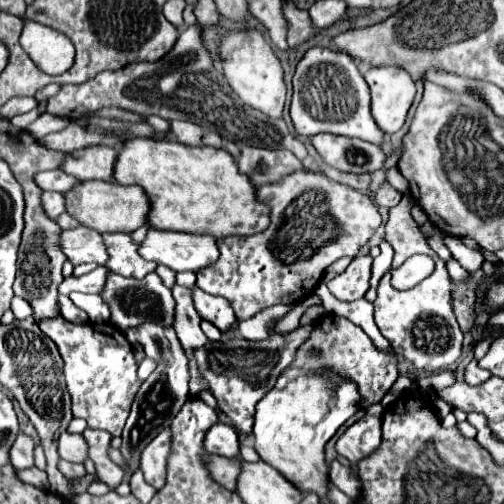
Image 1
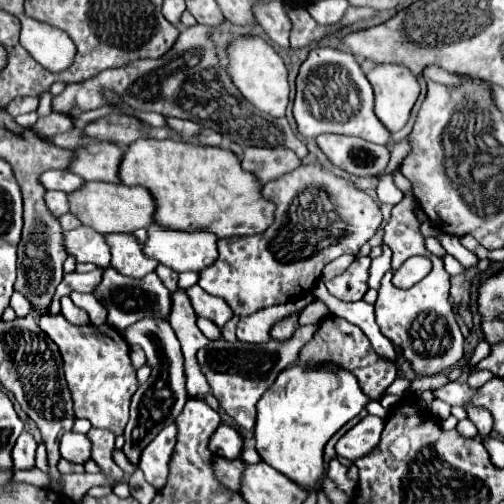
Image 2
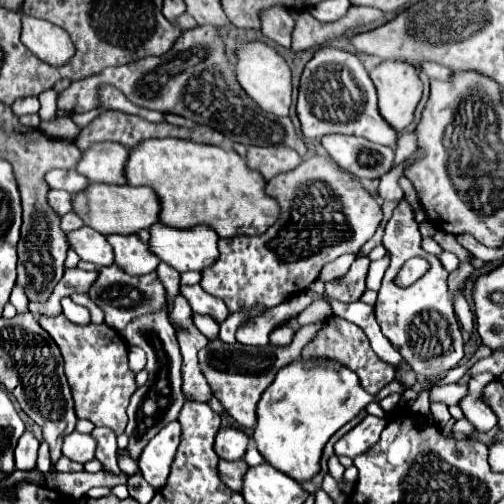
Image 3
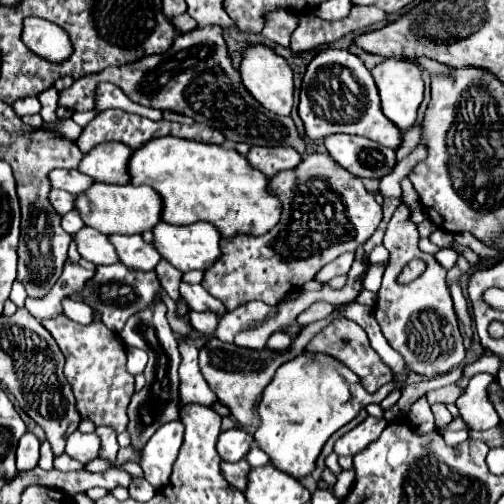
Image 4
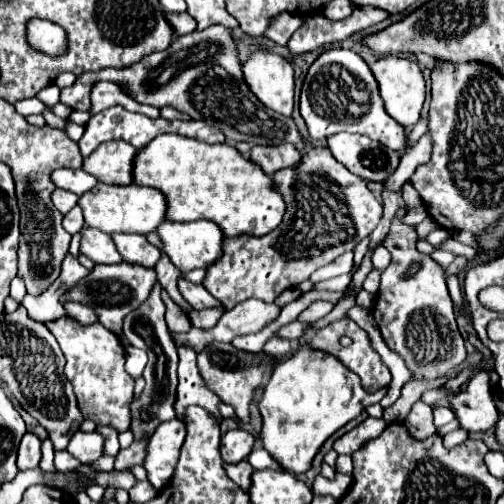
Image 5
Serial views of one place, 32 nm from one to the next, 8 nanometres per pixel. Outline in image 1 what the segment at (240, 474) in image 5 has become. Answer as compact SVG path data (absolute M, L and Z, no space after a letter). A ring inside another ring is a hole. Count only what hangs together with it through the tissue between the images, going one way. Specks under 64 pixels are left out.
M204 454L204 466L208 468L208 472L210 472L212 480L216 480L216 484L224 486L226 490L236 488L236 476L240 472L240 464L236 458Z

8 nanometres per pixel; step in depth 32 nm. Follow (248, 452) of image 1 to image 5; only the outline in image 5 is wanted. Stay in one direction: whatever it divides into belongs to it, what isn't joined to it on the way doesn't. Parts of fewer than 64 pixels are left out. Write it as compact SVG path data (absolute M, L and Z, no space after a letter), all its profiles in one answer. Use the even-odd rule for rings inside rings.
M254 448L252 452L250 452L250 456L248 456L248 462L254 466L254 468L280 468L276 462L274 462L274 458L264 450L264 448Z

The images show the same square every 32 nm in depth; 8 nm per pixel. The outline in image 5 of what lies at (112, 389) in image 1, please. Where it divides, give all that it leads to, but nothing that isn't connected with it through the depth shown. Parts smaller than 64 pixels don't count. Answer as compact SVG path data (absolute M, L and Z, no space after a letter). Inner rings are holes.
M58 318L46 322L46 328L58 340L64 356L66 356L66 378L74 386L74 394L78 398L78 408L84 418L94 424L112 426L118 432L128 430L130 426L130 402L134 398L134 378L124 370L124 346L122 340L104 328L100 322L90 326L82 326L72 318Z

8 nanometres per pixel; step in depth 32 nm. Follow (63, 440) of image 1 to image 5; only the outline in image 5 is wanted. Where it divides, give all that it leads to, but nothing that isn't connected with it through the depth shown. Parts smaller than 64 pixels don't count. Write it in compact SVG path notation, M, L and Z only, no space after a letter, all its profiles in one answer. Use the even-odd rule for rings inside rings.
M76 432L72 434L72 440L66 448L74 458L78 458L82 464L90 464L102 456L102 436L98 432Z

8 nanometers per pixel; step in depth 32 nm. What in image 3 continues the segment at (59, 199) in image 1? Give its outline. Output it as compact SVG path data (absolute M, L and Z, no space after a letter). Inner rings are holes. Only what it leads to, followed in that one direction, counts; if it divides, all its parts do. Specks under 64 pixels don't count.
M50 190L50 192L48 192L48 204L50 204L50 208L52 208L58 216L64 216L66 212L72 210L70 198L72 198L72 196L70 196L68 192L64 192L64 190Z

